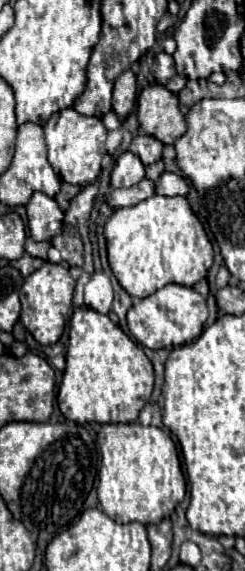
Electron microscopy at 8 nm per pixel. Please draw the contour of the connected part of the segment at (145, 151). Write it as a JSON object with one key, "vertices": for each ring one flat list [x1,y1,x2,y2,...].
{"vertices":[[136,136,132,140,132,146,130,146,130,152,134,152,144,166,148,164,154,164,162,158,162,142,152,138,152,136]]}

